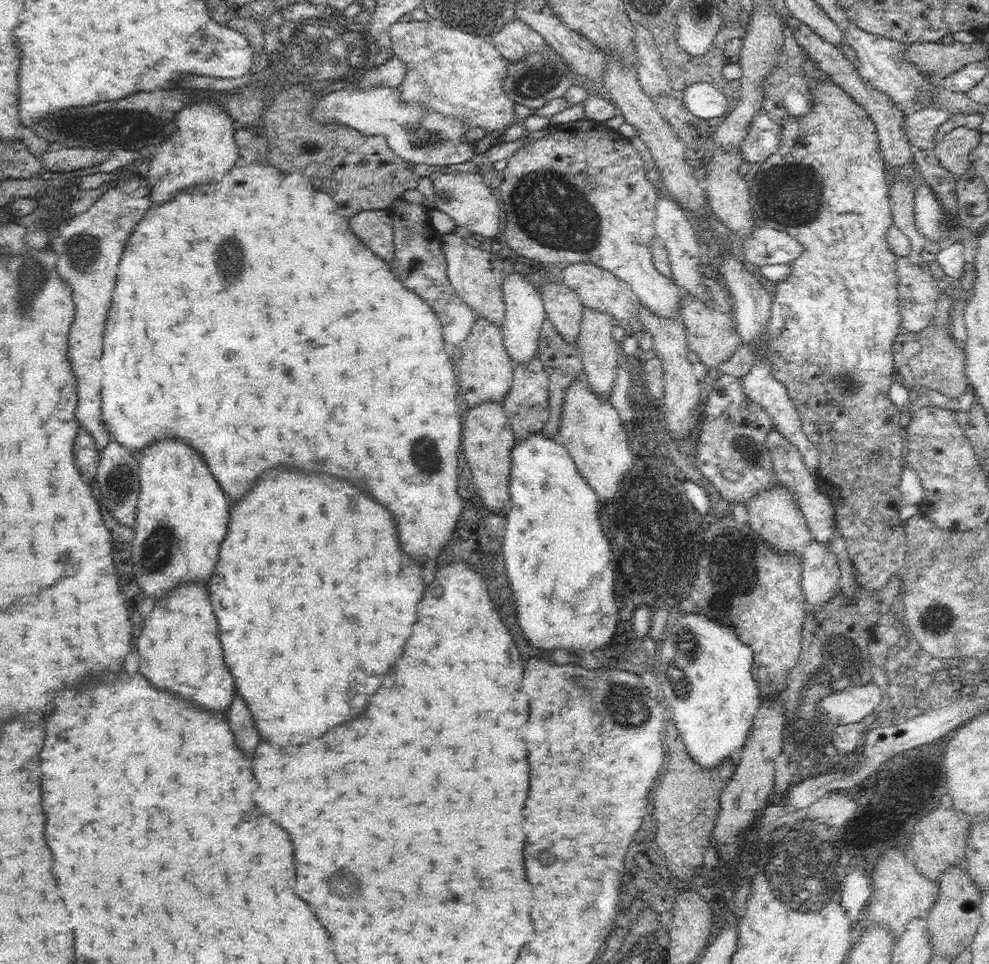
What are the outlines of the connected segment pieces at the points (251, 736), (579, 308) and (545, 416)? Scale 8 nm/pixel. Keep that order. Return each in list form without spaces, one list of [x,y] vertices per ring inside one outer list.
[[[236,696],[232,702],[232,708],[228,712],[228,722],[234,732],[236,744],[244,750],[244,754],[248,758],[252,758],[252,754],[260,742],[260,736],[258,736],[258,730],[254,728],[254,720],[250,716],[248,706],[240,696]]]
[[[546,282],[540,290],[547,318],[566,342],[577,342],[585,306],[576,290],[572,290],[564,282]]]
[[[539,353],[534,360],[513,368],[513,383],[501,405],[506,411],[517,440],[526,440],[531,434],[541,432],[549,419],[548,381],[548,373],[544,370]]]

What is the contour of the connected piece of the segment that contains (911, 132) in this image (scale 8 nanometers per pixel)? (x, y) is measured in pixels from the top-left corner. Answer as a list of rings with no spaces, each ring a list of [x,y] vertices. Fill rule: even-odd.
[[[928,106],[906,116],[903,130],[908,142],[916,150],[931,152],[935,148],[934,135],[942,123],[951,117],[948,109]]]

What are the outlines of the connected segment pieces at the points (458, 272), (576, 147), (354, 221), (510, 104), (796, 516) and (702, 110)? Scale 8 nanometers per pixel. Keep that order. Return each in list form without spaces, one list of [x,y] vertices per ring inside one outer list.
[[[459,230],[442,235],[443,253],[447,262],[447,275],[450,284],[462,299],[478,316],[484,316],[496,326],[502,326],[505,319],[503,298],[503,280],[506,277],[502,260],[494,258],[490,252],[473,247],[467,241],[466,234]]]
[[[580,119],[560,125],[549,125],[547,133],[540,139],[529,138],[517,152],[508,158],[508,164],[503,170],[505,177],[500,185],[501,205],[503,206],[503,218],[506,218],[504,238],[510,244],[512,250],[516,250],[520,256],[540,260],[540,262],[560,262],[569,266],[575,262],[591,262],[605,268],[608,272],[626,283],[640,300],[641,304],[647,306],[656,316],[662,318],[675,318],[681,314],[680,294],[681,288],[669,278],[666,278],[653,263],[651,240],[655,234],[655,202],[657,201],[660,188],[657,188],[646,178],[646,167],[642,161],[641,154],[630,143],[629,137],[620,134],[616,129],[604,125],[603,128],[596,121]]]
[[[389,209],[368,210],[349,219],[352,232],[382,260],[391,264],[395,255],[393,220]]]
[[[432,18],[424,22],[414,20],[396,22],[390,27],[389,34],[393,55],[404,61],[407,68],[404,82],[398,87],[402,95],[401,100],[417,101],[421,106],[427,106],[444,116],[461,118],[470,129],[481,126],[487,135],[499,130],[502,136],[513,124],[515,102],[502,90],[502,85],[508,75],[509,61],[500,54],[488,38]]]
[[[778,482],[772,486],[772,489],[762,491],[760,495],[752,497],[745,505],[747,514],[750,516],[749,526],[754,529],[754,532],[760,534],[762,540],[774,550],[794,552],[794,555],[800,556],[801,552],[813,541],[812,533],[806,525],[806,519],[798,508],[798,497],[785,484]]]
[[[694,83],[683,90],[683,102],[696,116],[716,122],[718,118],[726,115],[726,98],[728,93],[711,85]]]

